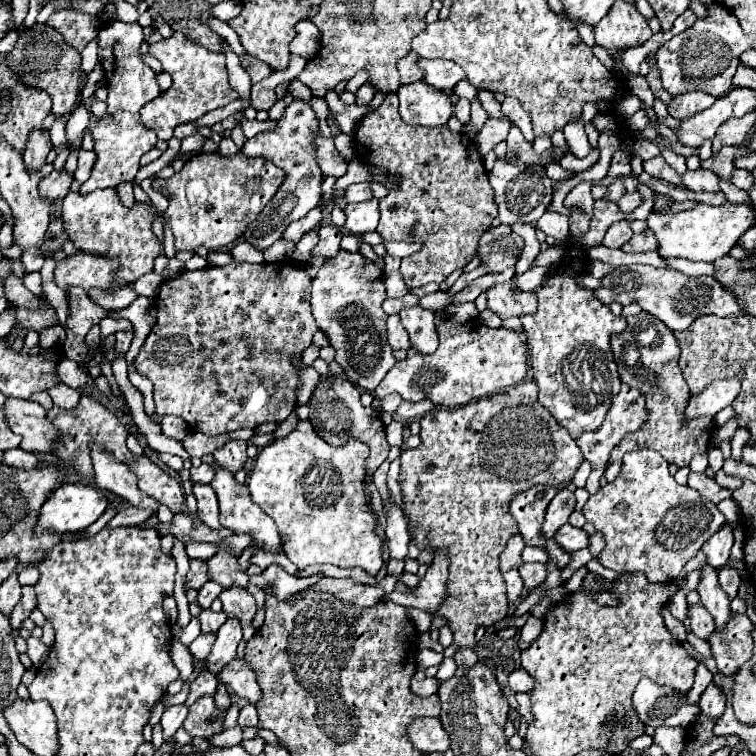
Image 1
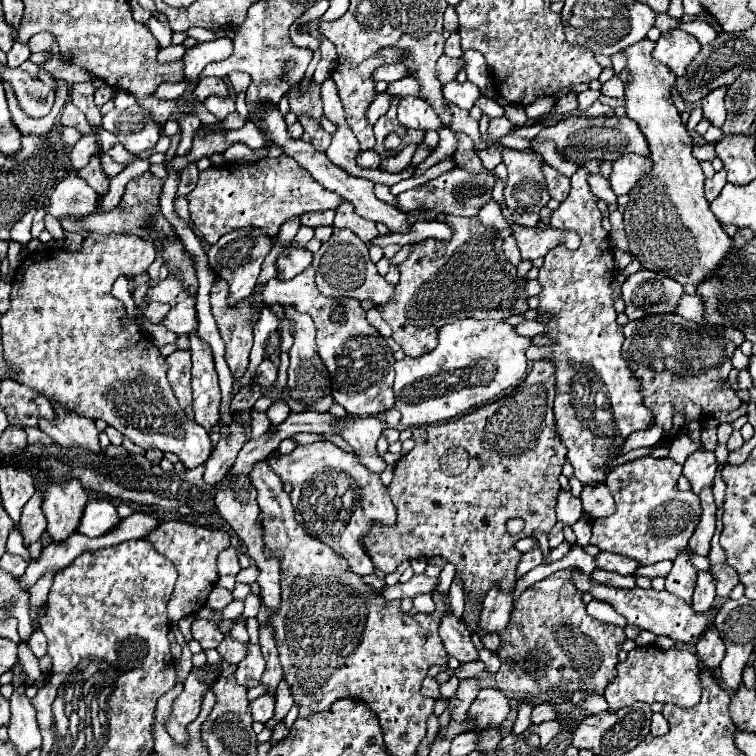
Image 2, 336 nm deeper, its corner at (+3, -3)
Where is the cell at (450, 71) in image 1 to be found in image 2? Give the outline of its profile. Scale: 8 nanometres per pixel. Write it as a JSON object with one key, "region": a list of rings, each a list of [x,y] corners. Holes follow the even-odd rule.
{"region":[[[447,82],[443,86],[443,96],[447,102],[463,108],[463,110],[471,110],[473,102],[479,98],[479,88],[471,82]]]}

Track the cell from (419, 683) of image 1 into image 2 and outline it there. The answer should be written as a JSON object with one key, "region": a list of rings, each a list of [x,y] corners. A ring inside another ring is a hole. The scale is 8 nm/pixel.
{"region":[[[425,678],[423,680],[423,686],[421,686],[421,694],[423,696],[427,696],[427,698],[441,698],[441,694],[439,694],[439,684],[435,682],[435,678]]]}

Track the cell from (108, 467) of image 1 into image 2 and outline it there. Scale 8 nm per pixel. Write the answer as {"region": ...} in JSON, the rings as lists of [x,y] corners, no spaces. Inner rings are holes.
{"region":[[[63,408],[55,410],[57,414],[57,422],[55,426],[51,426],[51,422],[41,420],[39,428],[49,434],[57,444],[65,446],[65,448],[83,448],[89,452],[99,452],[99,432],[93,424],[91,418],[67,412]]]}

